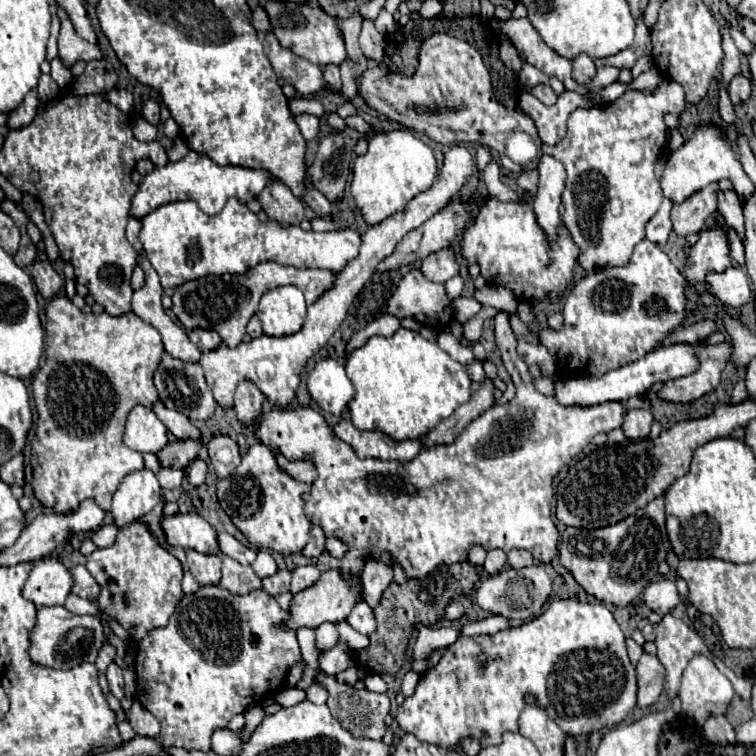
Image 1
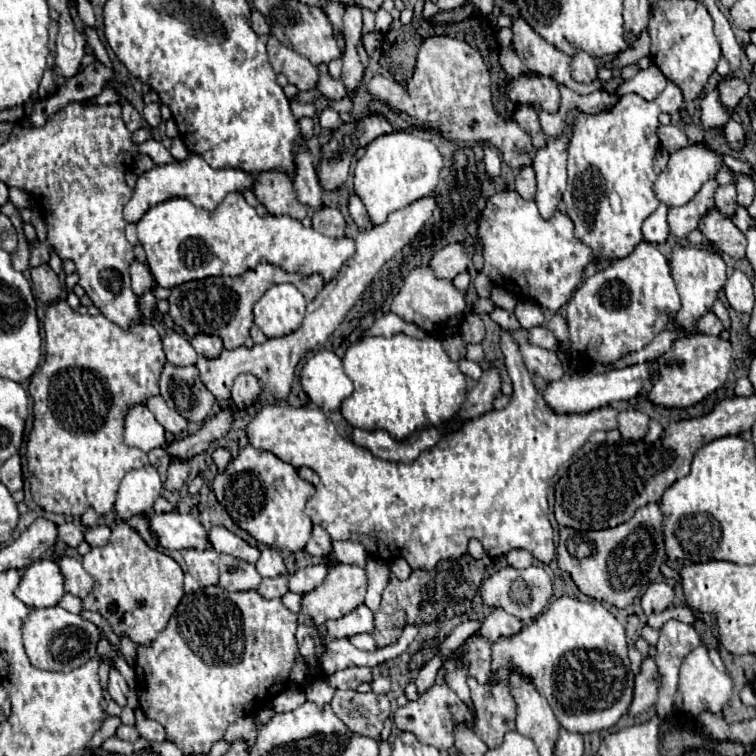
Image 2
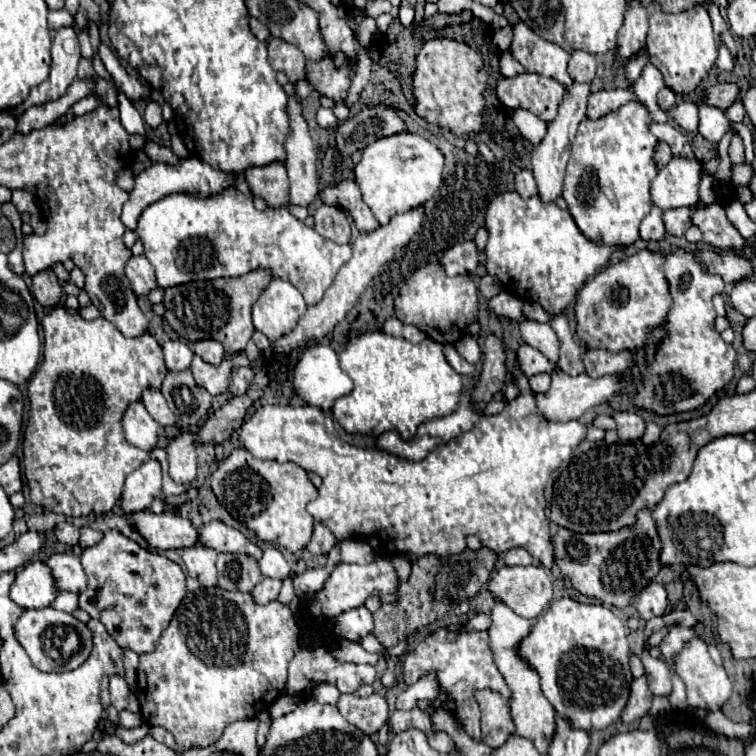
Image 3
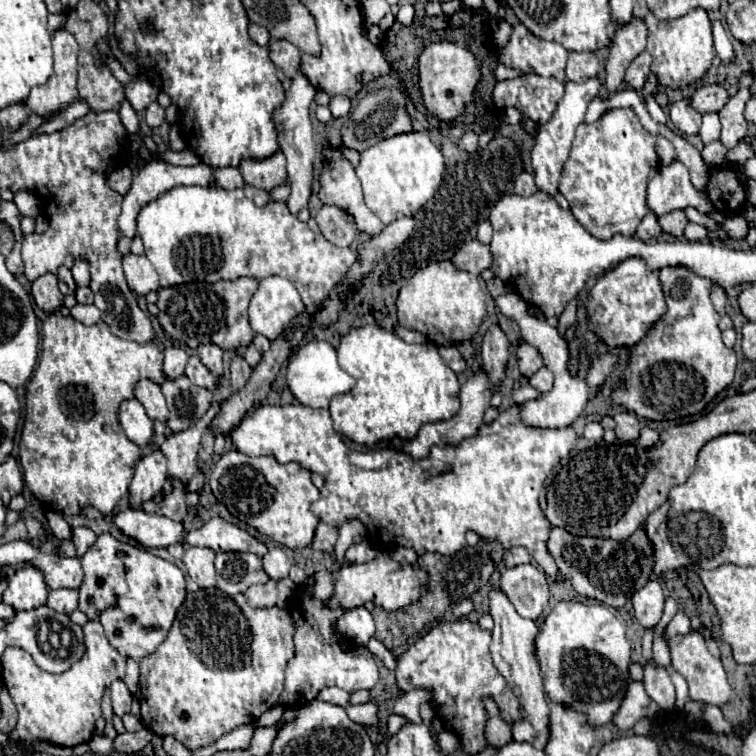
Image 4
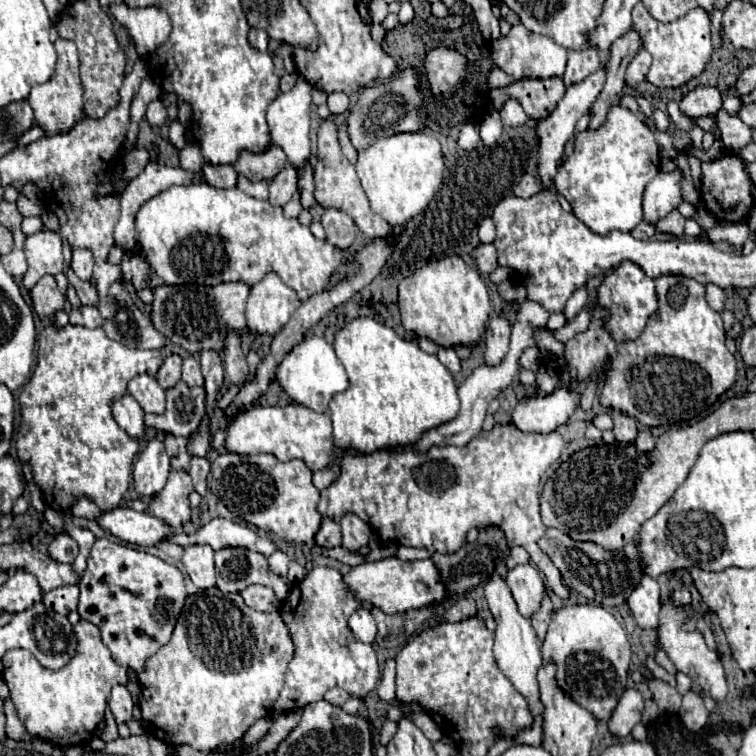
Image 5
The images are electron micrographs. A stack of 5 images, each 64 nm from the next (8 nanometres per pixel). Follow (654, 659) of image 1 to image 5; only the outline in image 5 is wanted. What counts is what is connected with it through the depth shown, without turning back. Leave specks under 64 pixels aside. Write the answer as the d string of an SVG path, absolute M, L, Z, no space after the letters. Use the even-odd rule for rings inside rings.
M628 688L622 694L612 718L608 720L610 732L620 738L628 736L630 730L640 722L642 710L644 710L644 696L636 688Z

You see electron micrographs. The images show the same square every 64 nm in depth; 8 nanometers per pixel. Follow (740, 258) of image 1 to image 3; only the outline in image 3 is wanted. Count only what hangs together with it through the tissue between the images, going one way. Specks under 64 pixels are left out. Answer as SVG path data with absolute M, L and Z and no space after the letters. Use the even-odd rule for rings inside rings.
M712 204L706 208L700 208L692 214L692 222L702 230L704 242L708 242L714 248L726 250L726 252L742 252L746 246L746 240L740 236L740 232L730 224L726 218L726 212L720 204Z

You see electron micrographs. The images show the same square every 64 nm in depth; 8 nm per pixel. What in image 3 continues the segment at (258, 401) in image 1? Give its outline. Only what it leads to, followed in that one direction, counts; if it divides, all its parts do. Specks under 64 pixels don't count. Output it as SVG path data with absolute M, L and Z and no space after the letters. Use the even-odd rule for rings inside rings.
M238 368L232 376L230 382L230 394L232 396L244 396L248 392L248 388L254 382L254 370L252 368Z

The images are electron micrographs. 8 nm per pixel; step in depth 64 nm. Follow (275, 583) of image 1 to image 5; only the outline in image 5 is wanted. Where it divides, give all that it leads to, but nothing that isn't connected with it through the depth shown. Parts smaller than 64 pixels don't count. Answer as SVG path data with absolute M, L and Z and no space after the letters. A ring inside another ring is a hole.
M248 586L244 592L240 592L244 602L260 612L272 612L280 608L280 602L274 596L274 590L268 586Z

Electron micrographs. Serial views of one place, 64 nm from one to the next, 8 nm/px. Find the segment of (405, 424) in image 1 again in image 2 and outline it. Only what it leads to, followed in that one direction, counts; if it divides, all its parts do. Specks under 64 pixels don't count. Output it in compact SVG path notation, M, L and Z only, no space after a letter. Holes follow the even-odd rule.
M398 334L398 340L396 336L366 336L346 350L344 372L354 382L354 394L344 400L340 410L346 422L354 428L362 428L368 432L386 430L394 440L404 440L416 430L438 426L450 420L466 400L466 376L460 372L458 364L450 360L442 344L432 336L424 340L406 334Z

